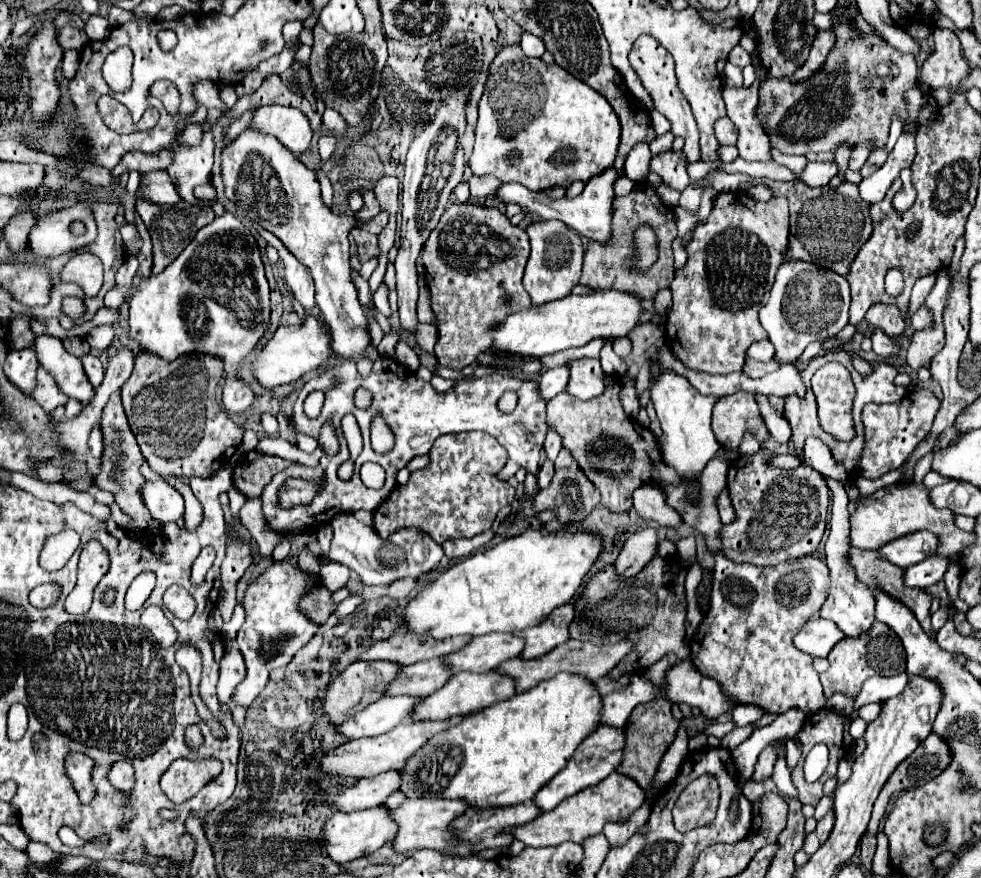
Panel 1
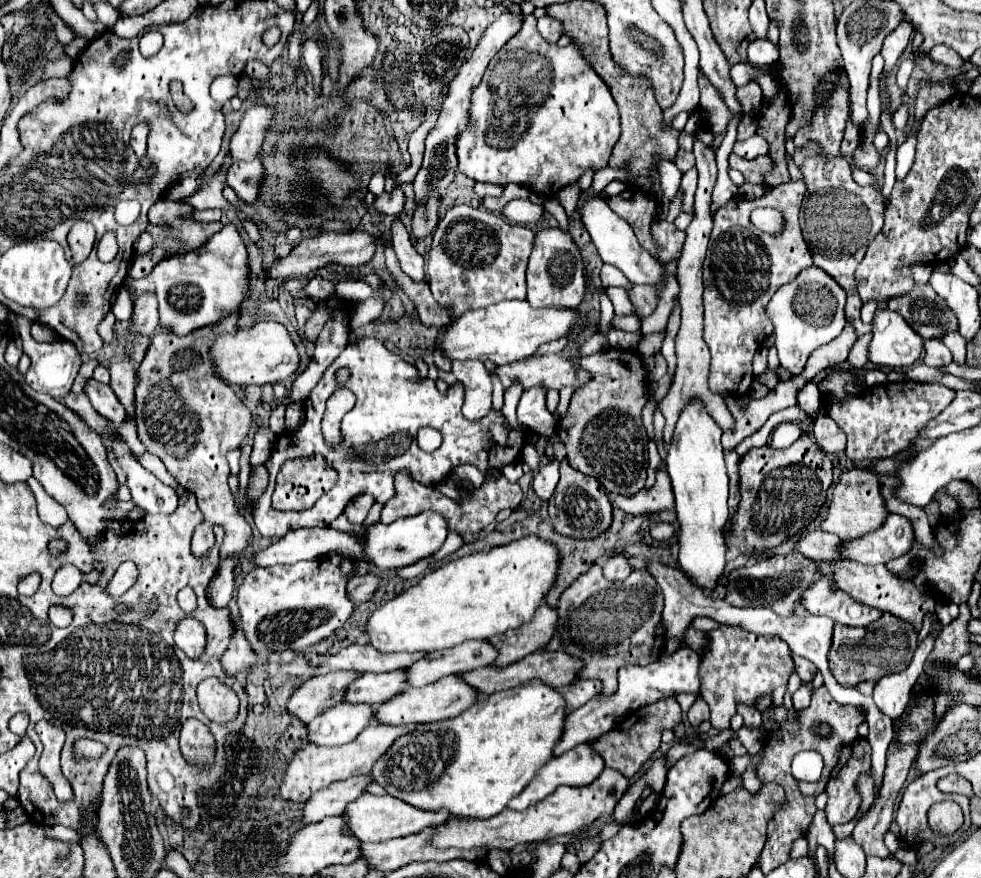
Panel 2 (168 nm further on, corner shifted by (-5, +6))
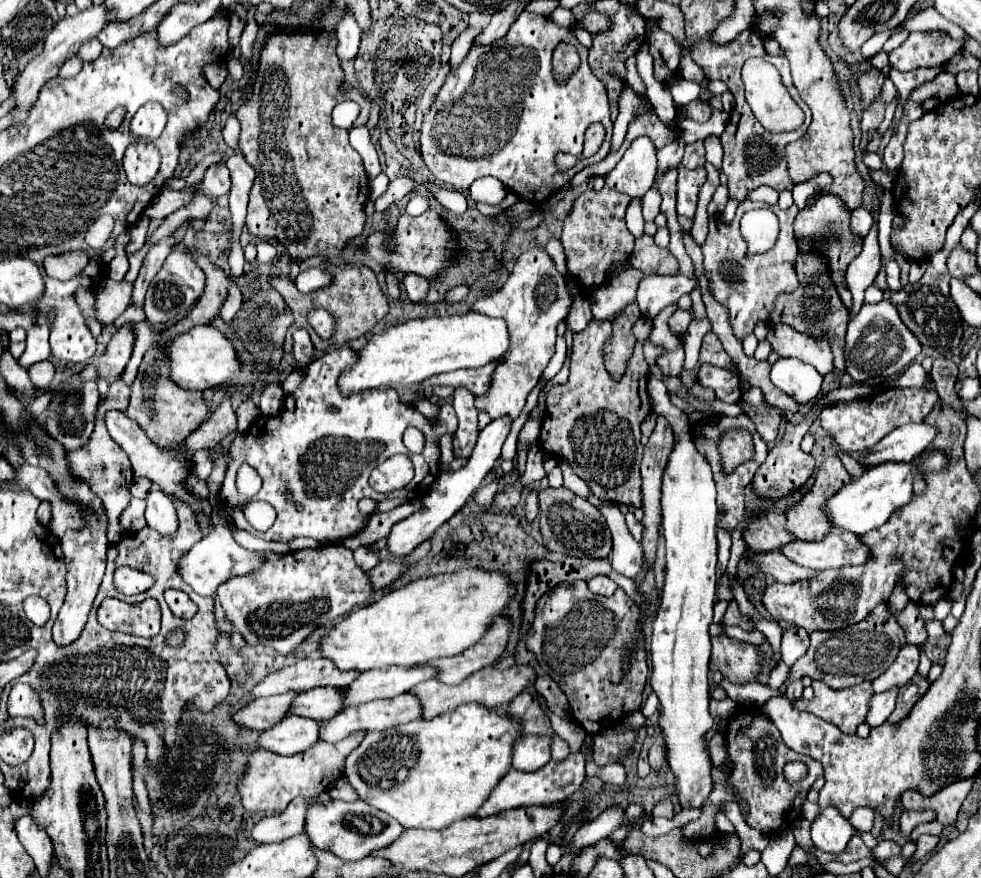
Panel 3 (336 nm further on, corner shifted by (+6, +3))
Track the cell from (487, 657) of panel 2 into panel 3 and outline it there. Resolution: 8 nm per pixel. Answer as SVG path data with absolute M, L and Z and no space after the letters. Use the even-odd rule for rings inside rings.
M410 666L410 668L380 668L366 670L350 682L344 692L344 706L360 706L370 700L390 698L408 692L414 684L434 678L432 666Z

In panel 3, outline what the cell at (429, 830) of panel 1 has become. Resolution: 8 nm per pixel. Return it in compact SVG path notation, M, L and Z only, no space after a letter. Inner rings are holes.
M330 800L326 804L312 804L306 810L304 832L316 848L330 850L334 856L346 862L356 862L370 856L378 848L386 848L386 844L394 842L394 838L398 838L404 832L404 828L398 822L394 822L392 816L386 816L376 808L370 808L370 804L362 800Z

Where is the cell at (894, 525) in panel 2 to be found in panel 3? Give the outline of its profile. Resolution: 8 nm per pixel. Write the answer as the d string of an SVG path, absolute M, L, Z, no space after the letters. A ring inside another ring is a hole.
M836 528L818 542L788 542L780 548L780 552L794 564L812 570L858 566L864 564L868 556L858 536L850 536L850 532L838 532Z

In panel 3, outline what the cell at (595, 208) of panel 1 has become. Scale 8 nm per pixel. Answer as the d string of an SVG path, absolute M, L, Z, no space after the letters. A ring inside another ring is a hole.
M646 276L638 286L636 302L642 316L654 318L664 306L678 302L680 296L690 294L698 286L696 278L690 276Z

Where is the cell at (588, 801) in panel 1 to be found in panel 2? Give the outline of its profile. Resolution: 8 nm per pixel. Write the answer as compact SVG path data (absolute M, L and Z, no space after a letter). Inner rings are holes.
M605 769L593 783L585 787L561 787L553 795L549 795L541 805L535 805L535 809L527 811L511 811L505 809L497 817L491 819L473 819L473 821L459 821L459 823L443 823L435 837L433 845L443 849L443 847L457 847L457 849L477 849L477 847L501 847L501 849L511 849L515 845L523 843L539 843L539 841L549 841L555 837L571 835L581 831L585 825L591 825L595 819L603 815L613 815L615 805L627 791L629 781L617 773L615 769Z

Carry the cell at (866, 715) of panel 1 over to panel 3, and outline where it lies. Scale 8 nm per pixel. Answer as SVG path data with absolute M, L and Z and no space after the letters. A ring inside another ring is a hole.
M888 690L888 692L882 692L882 694L876 694L874 700L870 700L870 712L868 712L868 718L866 722L874 728L874 726L880 726L888 720L888 716L892 714L894 710L894 704L896 704L896 696L898 696L898 690Z

